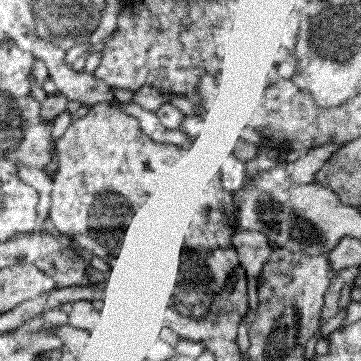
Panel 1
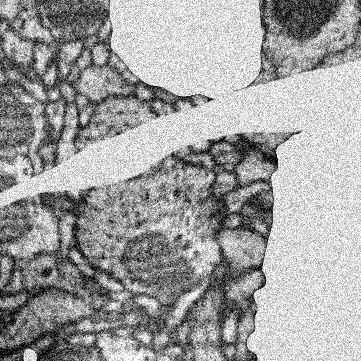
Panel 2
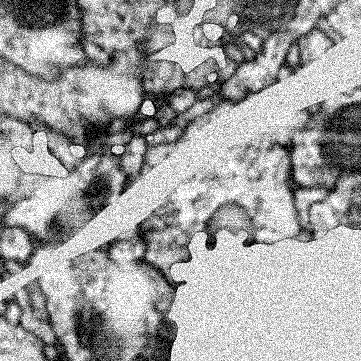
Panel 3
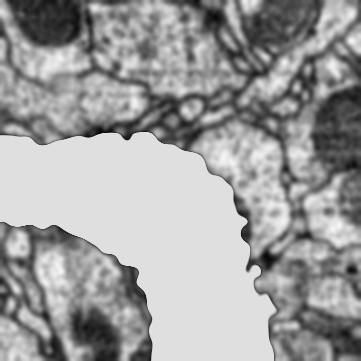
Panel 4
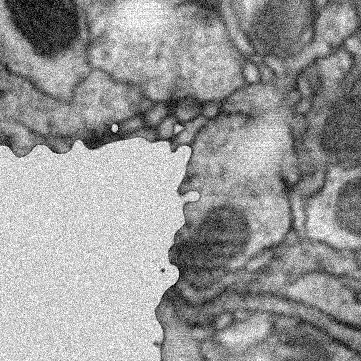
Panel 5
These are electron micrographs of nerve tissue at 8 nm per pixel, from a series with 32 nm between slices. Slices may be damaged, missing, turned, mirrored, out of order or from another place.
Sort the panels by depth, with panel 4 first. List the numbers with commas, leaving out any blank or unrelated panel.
4, 3, 1, 5, 2

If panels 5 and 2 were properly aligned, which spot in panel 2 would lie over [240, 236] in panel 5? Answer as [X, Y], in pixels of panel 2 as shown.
[130, 262]

